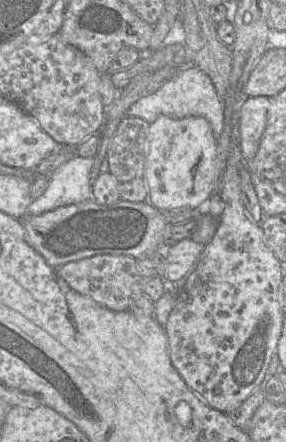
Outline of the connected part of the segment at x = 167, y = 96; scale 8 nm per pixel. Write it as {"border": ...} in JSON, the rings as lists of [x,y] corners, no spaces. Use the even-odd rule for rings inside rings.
{"border":[[[193,65],[180,69],[174,77],[168,80],[157,91],[141,97],[126,112],[126,116],[140,117],[149,124],[161,115],[175,119],[188,116],[203,117],[209,121],[213,133],[217,138],[223,131],[223,101],[219,98],[210,77]]]}

